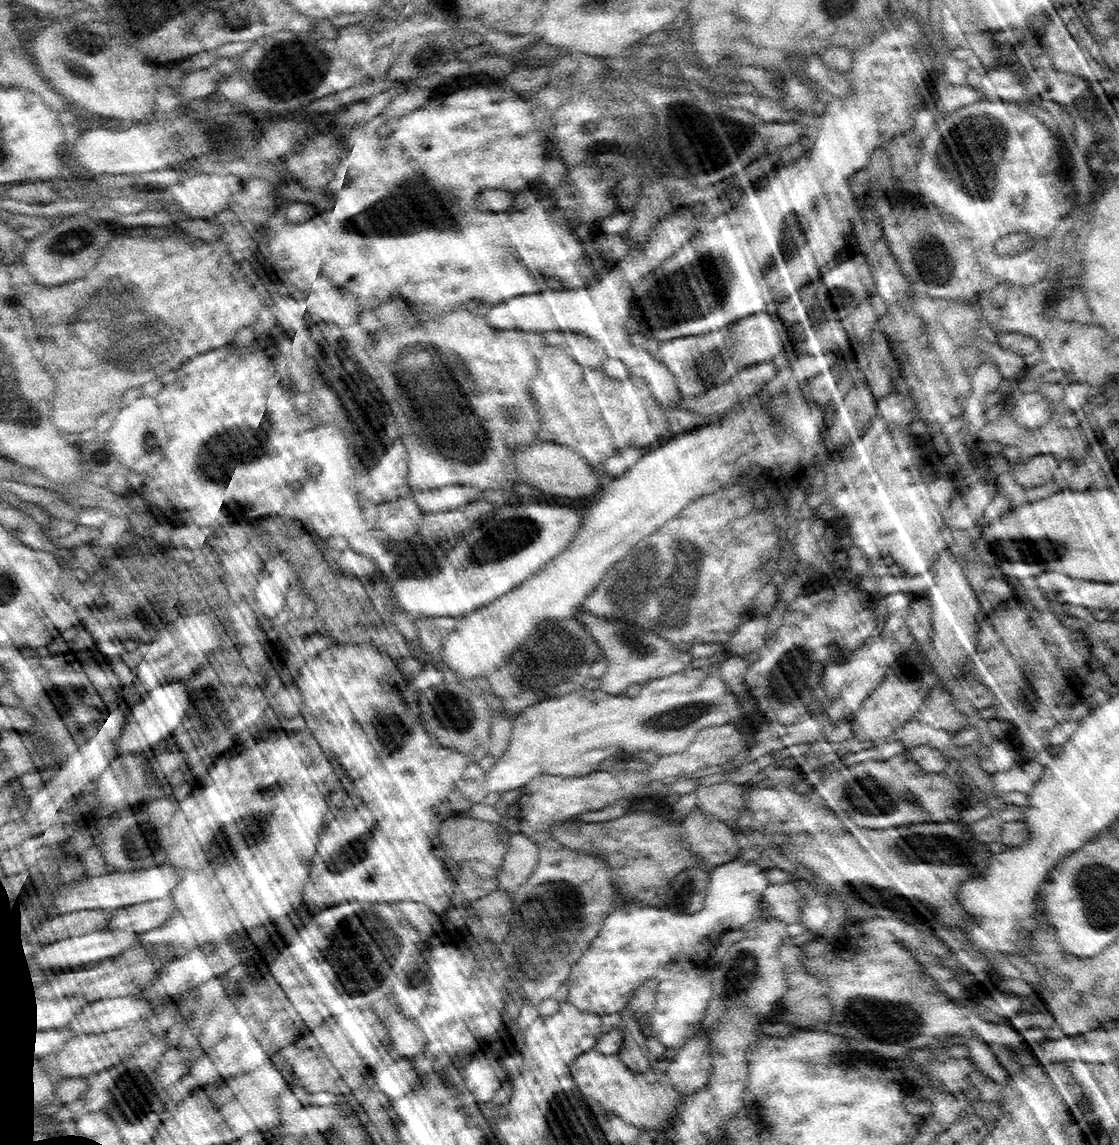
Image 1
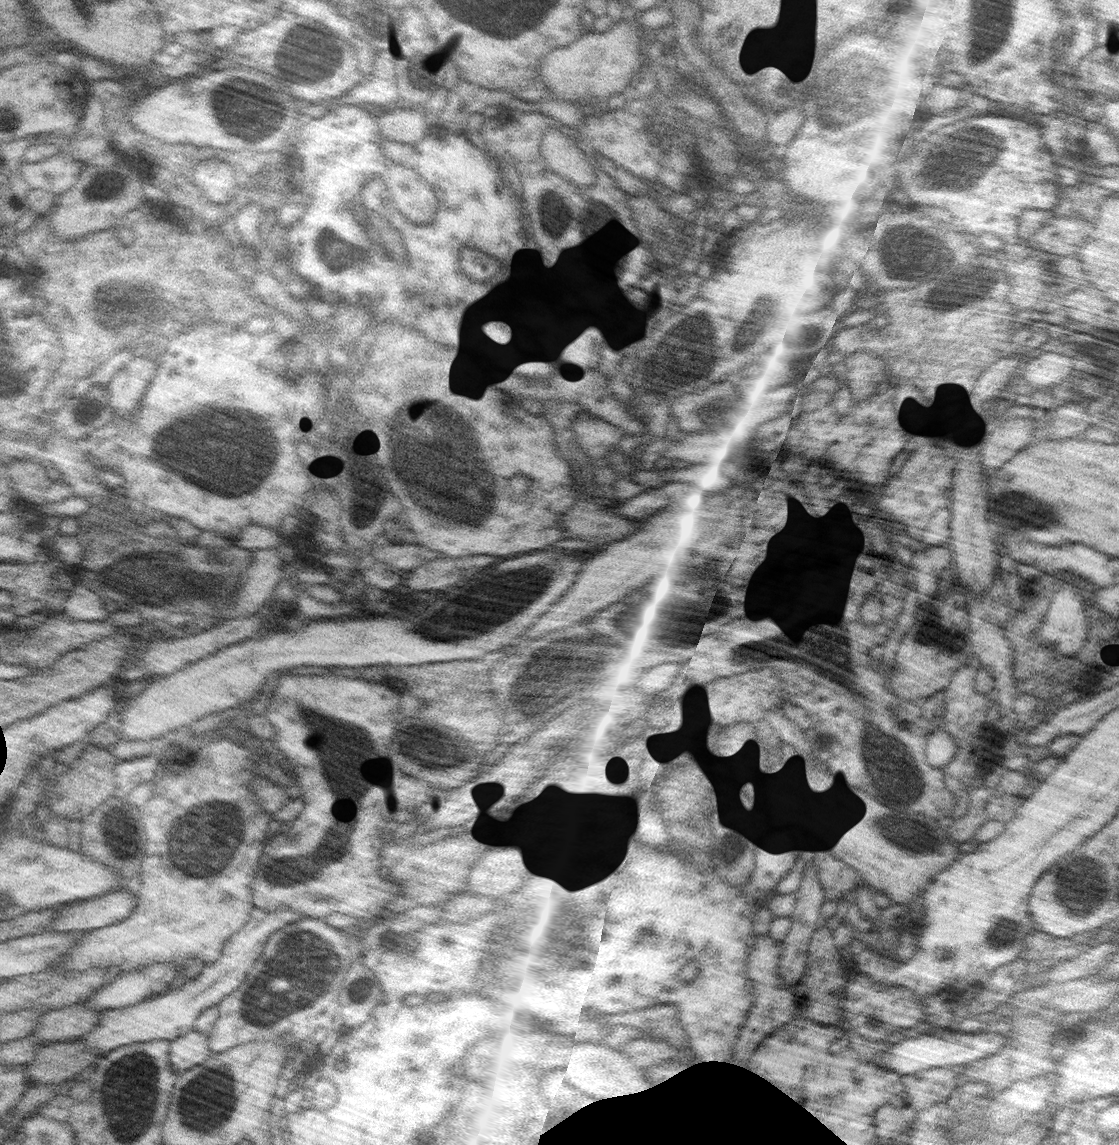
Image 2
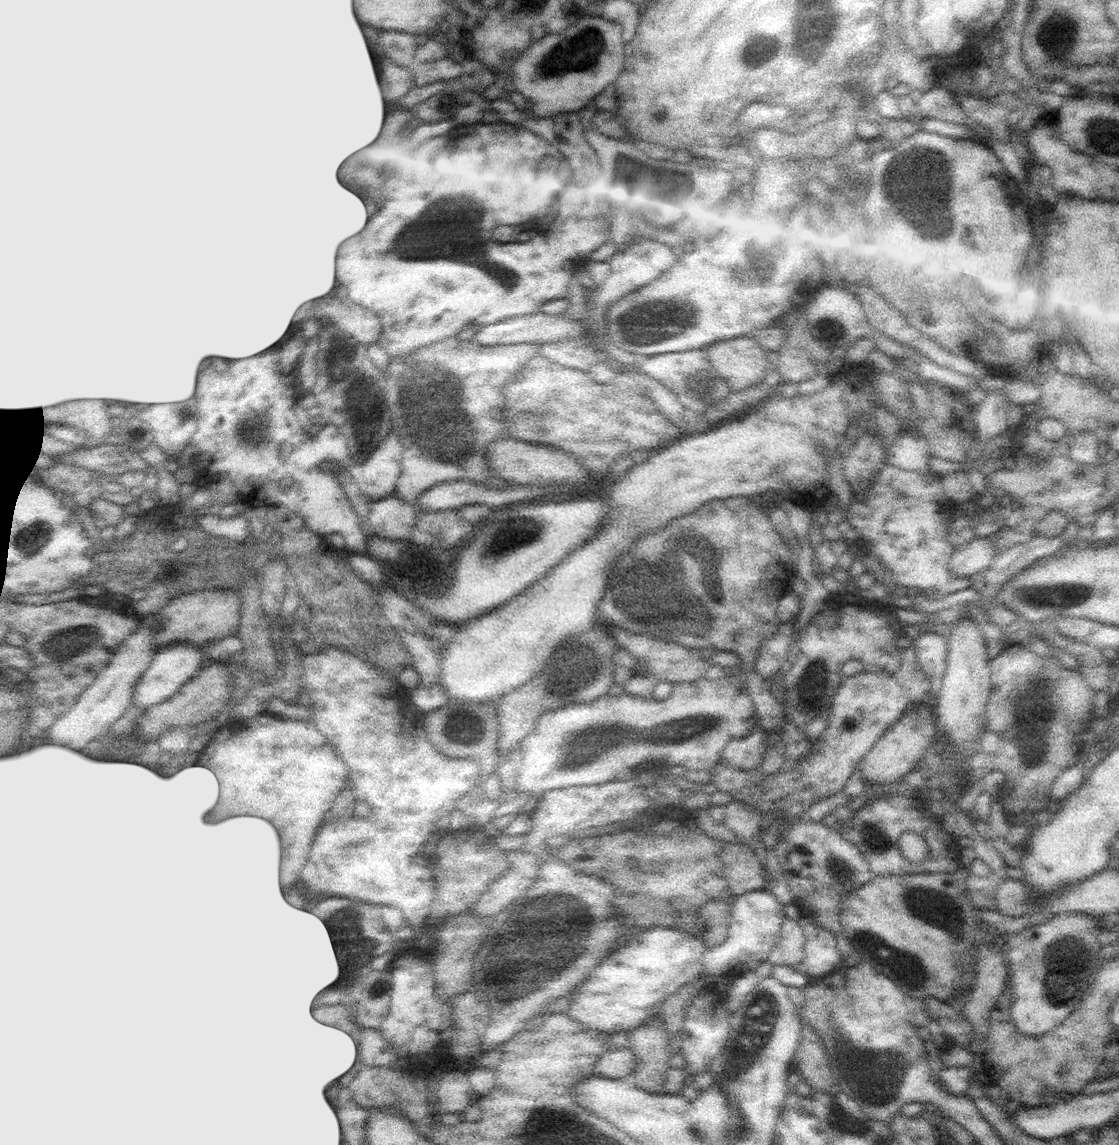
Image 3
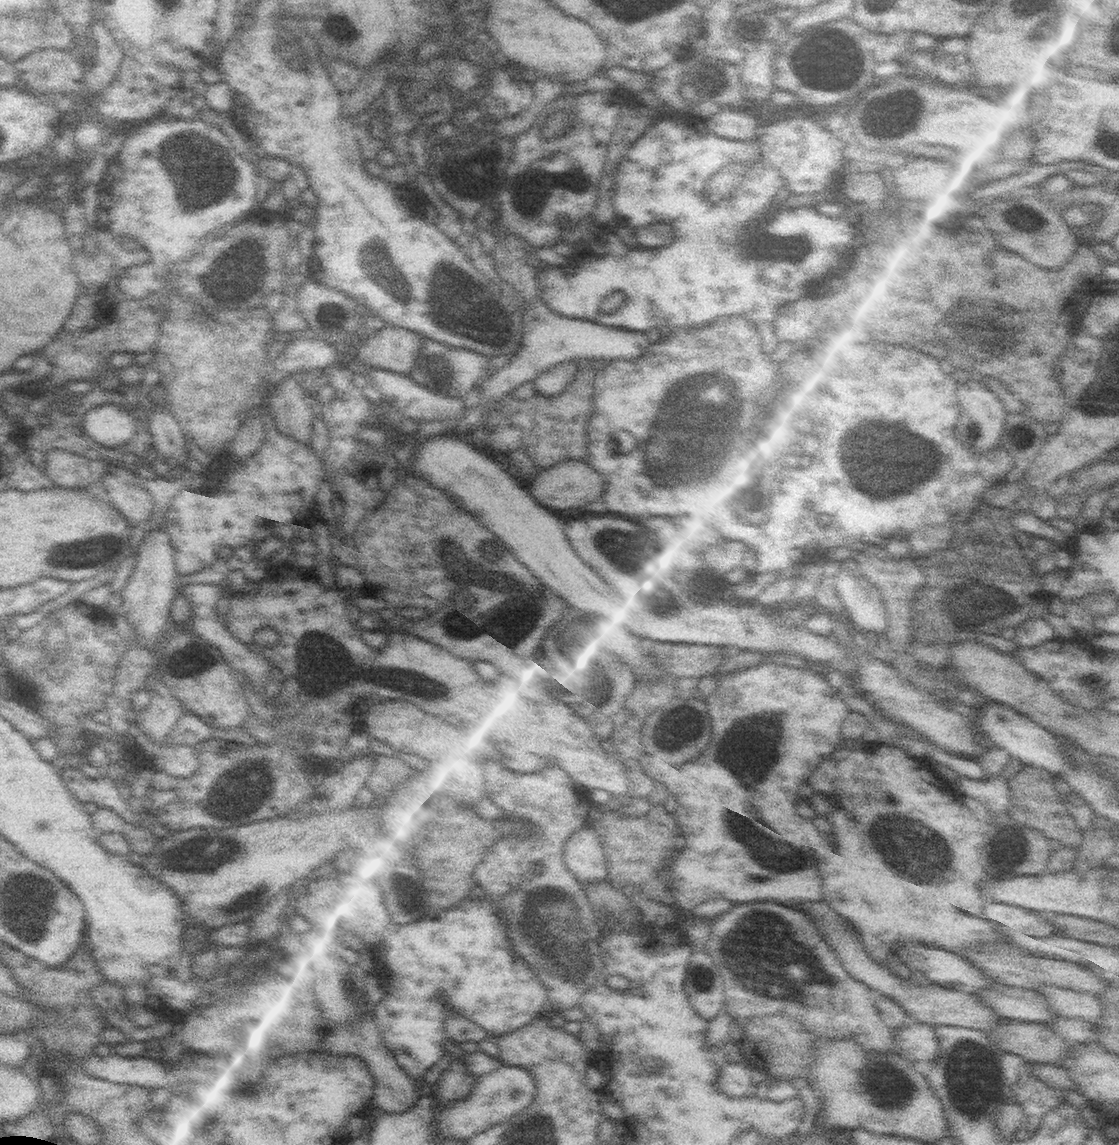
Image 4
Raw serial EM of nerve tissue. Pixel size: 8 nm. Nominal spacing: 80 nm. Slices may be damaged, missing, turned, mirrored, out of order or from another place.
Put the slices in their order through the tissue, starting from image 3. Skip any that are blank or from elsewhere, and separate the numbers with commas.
3, 1, 4, 2

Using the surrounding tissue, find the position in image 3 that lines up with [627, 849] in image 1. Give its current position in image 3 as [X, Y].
[652, 864]

